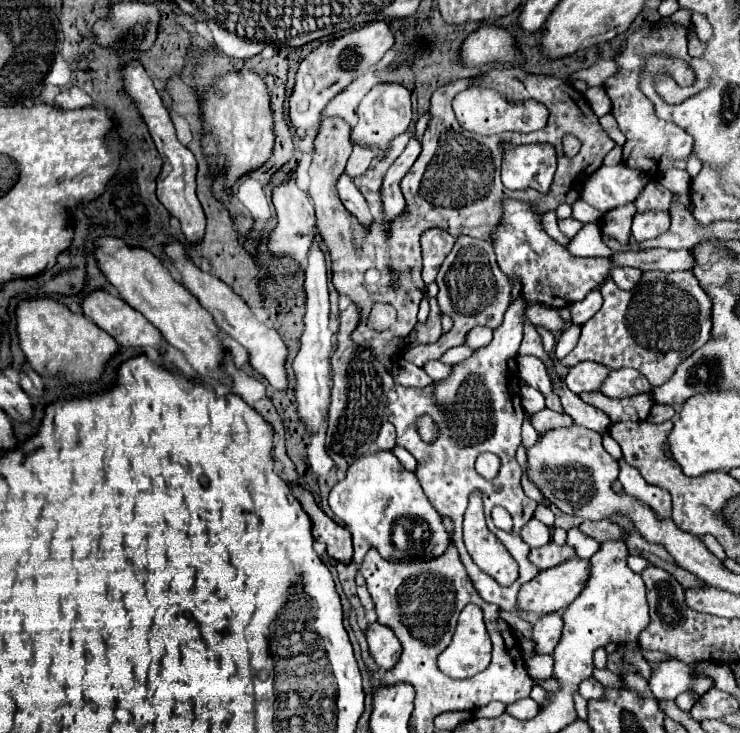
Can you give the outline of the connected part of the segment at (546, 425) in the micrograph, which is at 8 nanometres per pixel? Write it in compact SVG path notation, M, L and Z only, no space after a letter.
M544 408L536 414L526 414L526 418L534 426L534 430L540 434L546 430L552 430L552 428L560 428L564 424L574 424L574 420L568 414L558 414L558 412L552 412L548 408Z

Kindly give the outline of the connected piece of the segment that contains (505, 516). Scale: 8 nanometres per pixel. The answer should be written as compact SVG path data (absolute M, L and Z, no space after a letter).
M495 507L491 512L495 526L507 532L512 531L512 521L510 514L502 507Z

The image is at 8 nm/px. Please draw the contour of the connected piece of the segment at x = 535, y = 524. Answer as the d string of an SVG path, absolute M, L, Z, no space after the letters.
M532 518L522 530L520 530L520 538L530 546L530 548L538 548L538 546L544 546L548 540L550 540L550 534L548 534L548 528L540 522L540 520L536 520L536 518Z

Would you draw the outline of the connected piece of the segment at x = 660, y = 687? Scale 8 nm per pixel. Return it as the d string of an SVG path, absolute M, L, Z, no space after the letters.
M668 658L652 668L648 686L658 700L676 700L676 696L686 690L692 690L702 696L714 688L714 680L710 676L694 676L692 670L694 668L690 664L676 658Z

